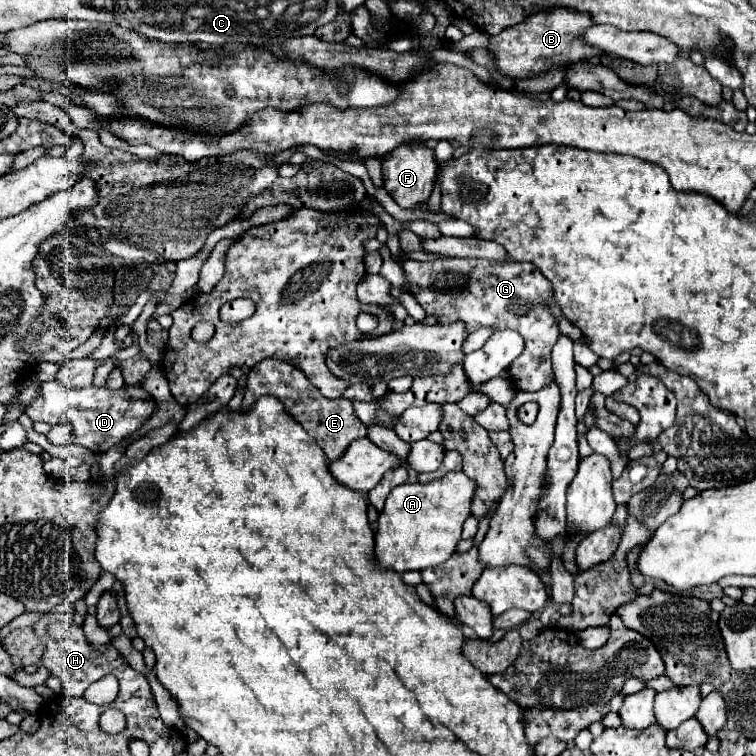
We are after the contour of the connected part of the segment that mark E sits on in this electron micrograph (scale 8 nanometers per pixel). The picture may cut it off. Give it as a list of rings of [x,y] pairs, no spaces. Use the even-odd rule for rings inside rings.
[[[265,360],[265,362],[259,362],[253,370],[249,370],[241,410],[251,410],[253,402],[259,396],[265,396],[265,394],[275,394],[281,400],[281,404],[285,406],[289,416],[293,416],[305,428],[305,432],[311,438],[315,438],[315,442],[323,448],[323,452],[327,454],[327,458],[331,462],[341,458],[341,454],[345,454],[347,446],[353,440],[357,440],[361,436],[367,436],[367,428],[355,416],[351,400],[345,400],[345,398],[329,400],[329,398],[325,398],[317,388],[311,388],[305,374],[301,374],[301,370],[297,370],[289,362]]]

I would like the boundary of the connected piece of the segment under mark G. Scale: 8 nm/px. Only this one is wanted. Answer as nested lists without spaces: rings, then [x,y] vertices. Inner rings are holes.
[[[433,258],[433,260],[405,260],[403,264],[407,284],[413,290],[413,298],[419,302],[419,306],[425,310],[427,316],[439,318],[437,324],[449,324],[449,322],[465,322],[467,332],[473,332],[475,328],[483,328],[485,320],[501,320],[501,330],[511,328],[521,332],[525,338],[525,350],[521,356],[517,356],[509,366],[509,378],[513,380],[517,390],[525,392],[537,392],[549,382],[553,382],[553,370],[551,370],[551,348],[555,346],[559,338],[559,322],[551,314],[547,300],[553,298],[551,282],[537,270],[537,266],[529,262],[497,262],[497,260],[483,260],[483,258]]]

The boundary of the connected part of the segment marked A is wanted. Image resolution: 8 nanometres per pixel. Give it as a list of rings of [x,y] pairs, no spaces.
[[[449,472],[429,484],[405,482],[397,486],[377,520],[375,558],[381,566],[399,574],[409,570],[425,570],[447,562],[461,540],[465,518],[471,514],[471,500],[477,484],[463,472]]]

